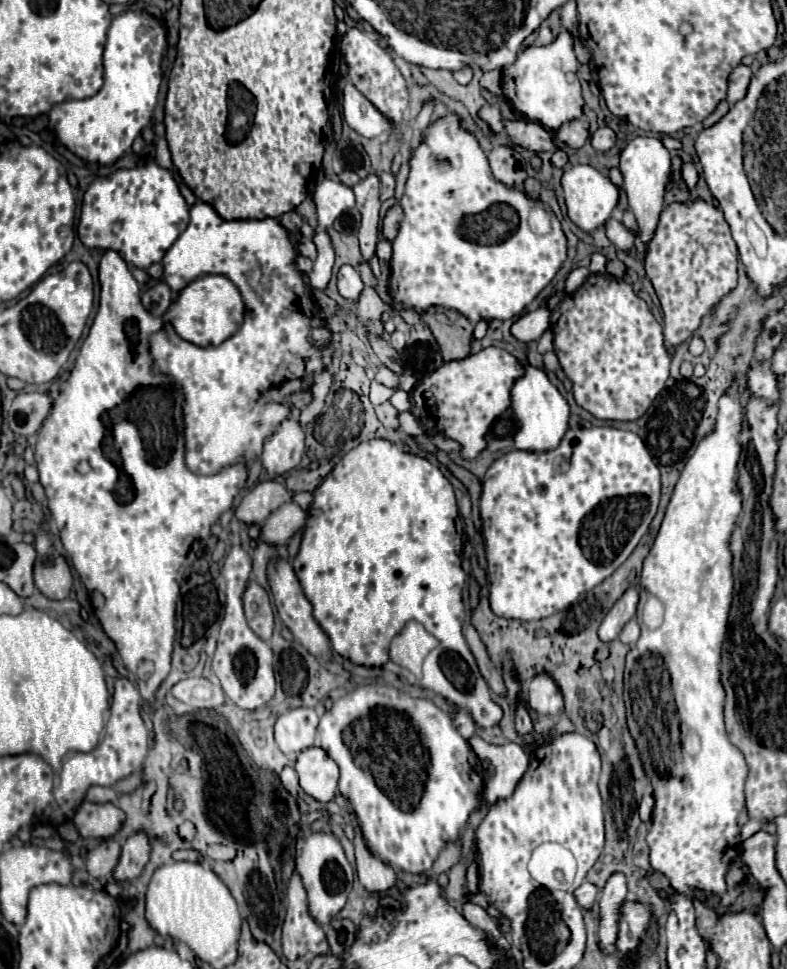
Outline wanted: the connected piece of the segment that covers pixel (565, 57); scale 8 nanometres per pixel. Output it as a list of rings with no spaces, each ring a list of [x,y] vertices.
[[[562,31],[550,45],[526,47],[514,65],[502,71],[504,95],[516,111],[520,111],[530,121],[540,123],[548,131],[558,131],[564,123],[582,117],[584,99],[580,81],[576,77],[578,59],[574,55],[574,41],[568,31]]]

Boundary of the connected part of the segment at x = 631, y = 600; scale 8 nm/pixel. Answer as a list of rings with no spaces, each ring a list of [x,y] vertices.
[[[628,587],[624,591],[624,595],[614,603],[614,607],[606,613],[606,617],[598,629],[598,635],[602,641],[612,641],[620,635],[622,627],[636,615],[638,601],[640,601],[638,587]]]

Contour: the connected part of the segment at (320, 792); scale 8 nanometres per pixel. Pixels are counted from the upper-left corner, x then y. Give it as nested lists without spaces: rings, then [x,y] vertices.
[[[310,747],[298,755],[296,773],[304,793],[320,803],[328,803],[338,791],[338,765],[326,755],[324,749]]]

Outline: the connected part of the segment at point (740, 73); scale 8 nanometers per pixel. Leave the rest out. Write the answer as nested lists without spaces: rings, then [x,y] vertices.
[[[738,65],[738,67],[732,71],[730,83],[728,83],[728,99],[726,99],[730,105],[734,105],[734,103],[738,103],[740,99],[746,97],[750,79],[752,79],[752,71],[750,71],[750,67],[746,67],[746,65]]]

